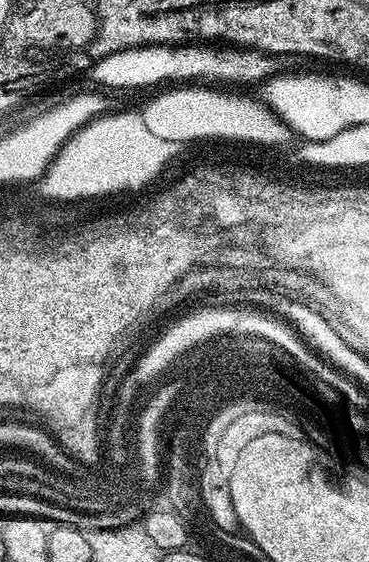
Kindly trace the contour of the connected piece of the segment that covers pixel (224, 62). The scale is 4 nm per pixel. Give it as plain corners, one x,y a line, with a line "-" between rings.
166,44
164,46
130,47
128,50
118,50
108,57
102,58
89,68
88,76
100,84
104,89
119,91
118,89
136,89
150,87
158,83
207,83
210,85
226,85
222,83
255,83
259,84
281,72
281,63
277,58
268,54
251,54
235,47
221,47
209,44

